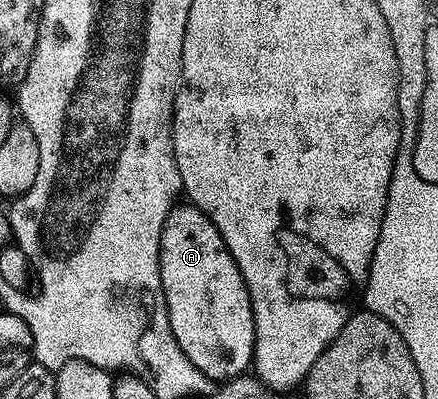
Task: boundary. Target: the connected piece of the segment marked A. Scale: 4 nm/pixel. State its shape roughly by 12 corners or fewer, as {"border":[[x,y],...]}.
{"border":[[174,205],[159,273],[171,333],[214,381],[253,362],[247,285],[219,229]]}

